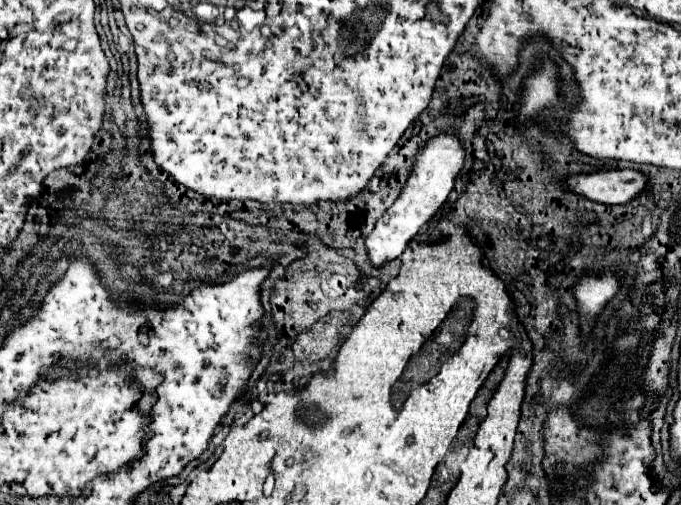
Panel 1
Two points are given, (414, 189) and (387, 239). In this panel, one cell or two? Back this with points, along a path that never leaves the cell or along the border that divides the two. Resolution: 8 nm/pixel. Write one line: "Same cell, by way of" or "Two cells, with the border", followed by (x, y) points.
Same cell, by way of (410, 217), (388, 243)

